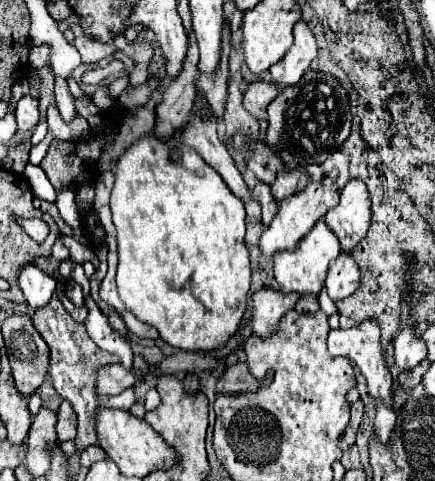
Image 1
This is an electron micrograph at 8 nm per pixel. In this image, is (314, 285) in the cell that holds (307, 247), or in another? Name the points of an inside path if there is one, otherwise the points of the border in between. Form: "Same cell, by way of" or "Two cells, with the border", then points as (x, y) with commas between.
Same cell, by way of (310, 266)

